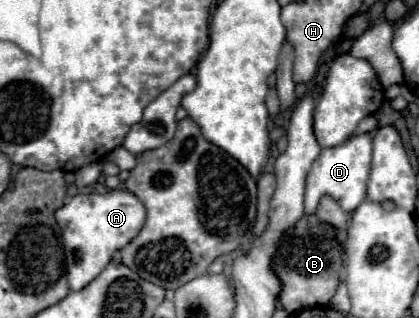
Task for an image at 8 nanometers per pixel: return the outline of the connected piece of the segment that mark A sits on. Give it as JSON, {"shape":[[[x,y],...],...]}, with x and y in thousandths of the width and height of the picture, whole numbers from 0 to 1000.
{"shape":[[[277,591],[248,610],[181,610],[162,642],[134,660],[134,698],[148,723],[162,893],[167,912],[196,912],[248,836],[267,818],[272,792],[296,780],[344,711],[344,642],[305,597]]]}

